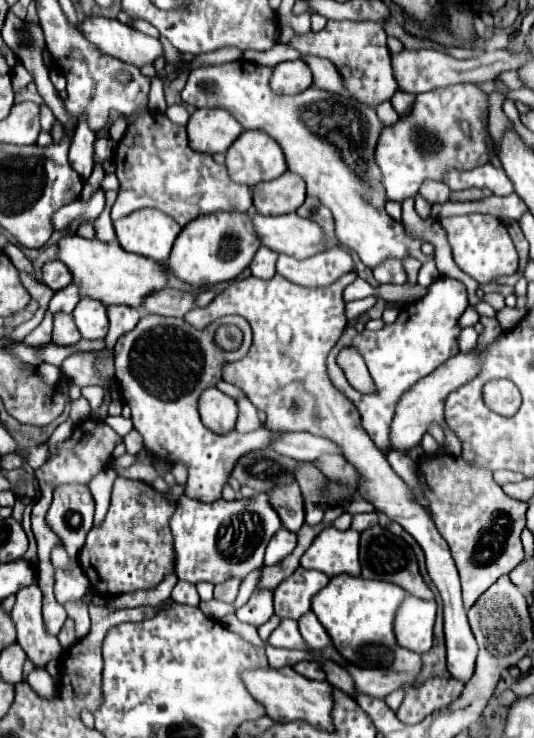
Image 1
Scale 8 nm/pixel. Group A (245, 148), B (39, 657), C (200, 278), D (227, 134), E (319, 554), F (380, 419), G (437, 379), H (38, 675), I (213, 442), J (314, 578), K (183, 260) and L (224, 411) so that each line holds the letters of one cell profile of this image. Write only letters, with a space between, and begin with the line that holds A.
A
B
C K
D
E
F
G
H
I
J
L

